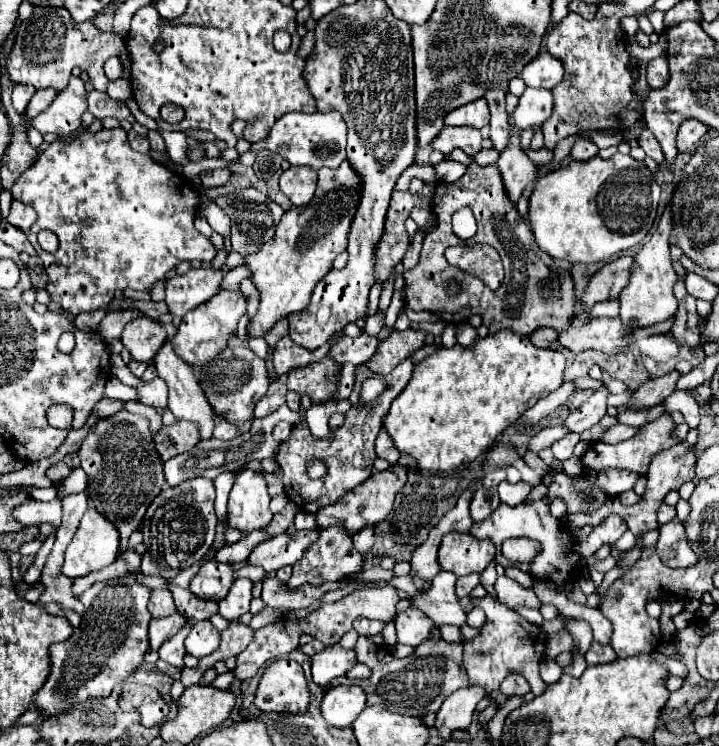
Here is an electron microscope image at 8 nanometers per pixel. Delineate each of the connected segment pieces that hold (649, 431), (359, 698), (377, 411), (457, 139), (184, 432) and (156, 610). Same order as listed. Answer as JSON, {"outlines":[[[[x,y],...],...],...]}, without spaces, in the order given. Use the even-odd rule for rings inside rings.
{"outlines":[[[[662,414],[652,422],[646,422],[644,426],[640,426],[638,434],[634,434],[630,440],[620,442],[620,444],[602,444],[596,442],[592,444],[586,454],[582,456],[582,464],[588,472],[600,472],[604,468],[618,468],[618,470],[632,470],[632,472],[640,472],[644,474],[648,470],[648,464],[652,460],[652,456],[664,448],[670,448],[674,442],[670,442],[670,432],[674,428],[674,420],[670,418],[670,414]]],[[[344,684],[328,688],[322,700],[322,716],[328,724],[344,728],[350,726],[366,706],[366,692],[358,684]]],[[[404,360],[400,362],[390,374],[382,376],[382,380],[386,382],[386,390],[370,400],[370,402],[364,402],[360,400],[360,390],[362,390],[362,382],[366,378],[372,378],[374,374],[368,372],[364,366],[360,366],[358,374],[356,374],[356,384],[354,384],[354,390],[350,394],[350,402],[352,402],[352,408],[346,412],[346,420],[342,424],[342,428],[336,430],[336,434],[332,438],[324,438],[324,440],[318,440],[310,434],[308,426],[306,424],[296,424],[292,426],[292,432],[290,432],[290,438],[286,442],[280,444],[278,448],[278,454],[276,454],[276,462],[280,464],[280,468],[284,470],[284,490],[286,490],[286,496],[304,512],[310,512],[310,514],[316,514],[320,508],[324,506],[330,506],[334,504],[342,494],[346,494],[348,490],[352,490],[354,486],[362,484],[370,474],[372,474],[372,466],[374,466],[374,460],[376,460],[376,454],[374,454],[374,442],[376,442],[376,436],[382,428],[382,420],[384,416],[388,414],[388,408],[392,404],[392,400],[404,390],[404,386],[408,384],[410,376],[412,376],[412,368],[414,364],[410,360]],[[310,460],[322,460],[326,464],[326,476],[324,478],[310,478],[308,476],[308,462]]],[[[444,126],[442,132],[434,138],[432,146],[442,154],[450,154],[452,150],[460,148],[468,156],[474,156],[482,150],[482,134],[478,128],[470,126]]],[[[176,420],[170,426],[162,424],[160,432],[156,432],[152,440],[154,440],[154,448],[158,456],[162,456],[162,460],[168,462],[170,458],[190,450],[194,444],[198,444],[200,438],[198,438],[198,430],[194,424],[186,420]]],[[[162,588],[162,590],[152,590],[152,596],[150,596],[150,604],[148,604],[148,610],[154,618],[160,618],[160,616],[168,616],[174,612],[174,600],[172,600],[172,594]]]]}

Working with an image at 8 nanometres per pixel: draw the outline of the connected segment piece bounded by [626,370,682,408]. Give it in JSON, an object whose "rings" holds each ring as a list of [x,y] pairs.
{"rings":[[[672,370],[660,378],[652,378],[648,380],[646,384],[642,384],[636,394],[630,398],[630,402],[626,404],[628,408],[642,408],[642,406],[656,406],[660,404],[664,398],[668,398],[674,388],[676,388],[676,382],[682,374],[678,370]]]}

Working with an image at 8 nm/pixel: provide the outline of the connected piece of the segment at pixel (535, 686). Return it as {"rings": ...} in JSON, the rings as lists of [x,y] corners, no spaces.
{"rings":[[[490,596],[474,598],[472,606],[484,610],[486,622],[478,630],[476,638],[468,640],[468,644],[464,642],[464,666],[468,672],[470,684],[484,686],[488,696],[492,700],[496,700],[496,704],[500,704],[500,706],[506,704],[506,696],[500,692],[500,684],[510,674],[524,676],[528,680],[534,696],[542,694],[546,690],[546,684],[542,682],[542,678],[538,674],[538,664],[540,664],[544,652],[536,652],[534,642],[536,640],[544,642],[544,632],[540,632],[540,628],[532,626],[528,620],[520,618],[513,609],[500,602],[494,602]]]}

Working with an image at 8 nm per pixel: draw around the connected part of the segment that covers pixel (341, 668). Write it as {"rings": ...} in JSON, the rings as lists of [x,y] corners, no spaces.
{"rings":[[[340,644],[326,646],[312,656],[312,678],[320,686],[328,686],[332,678],[344,676],[356,664],[354,650],[344,650]]]}

